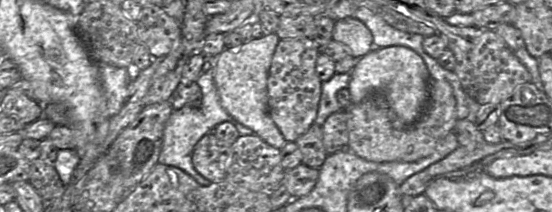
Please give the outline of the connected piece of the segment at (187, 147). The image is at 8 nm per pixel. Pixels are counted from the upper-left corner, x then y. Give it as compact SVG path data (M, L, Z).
M215 67L207 70L206 73L200 74L196 83L201 89L202 103L200 107L185 106L181 109L174 109L169 116L163 133L163 143L159 154L158 163L174 166L190 175L198 184L208 186L211 181L201 176L193 167L192 153L196 143L206 134L222 122L232 123L238 130L240 136L253 135L254 132L234 120L234 118L222 107L216 85L214 83Z

